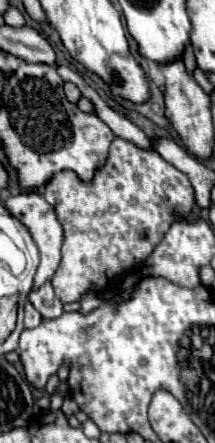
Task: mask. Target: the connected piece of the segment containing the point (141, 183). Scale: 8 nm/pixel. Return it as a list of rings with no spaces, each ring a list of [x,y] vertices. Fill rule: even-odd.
[[[114,137],[106,163],[96,169],[90,181],[82,181],[74,171],[60,171],[46,183],[44,197],[54,205],[64,227],[62,263],[52,277],[56,297],[62,303],[74,303],[88,291],[104,293],[118,287],[124,273],[136,271],[146,263],[176,217],[186,219],[194,211],[194,189],[188,177],[174,165],[168,165],[168,161],[164,161],[156,151],[140,149],[120,137]]]

